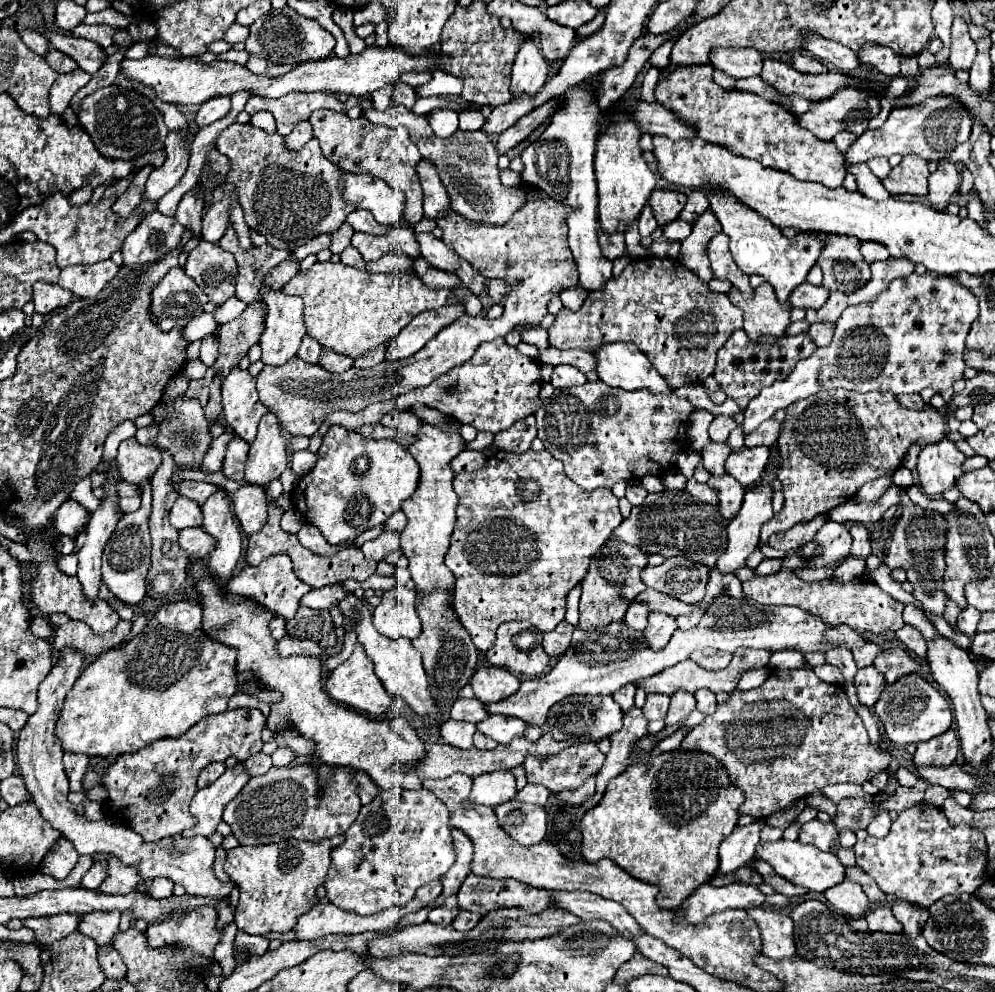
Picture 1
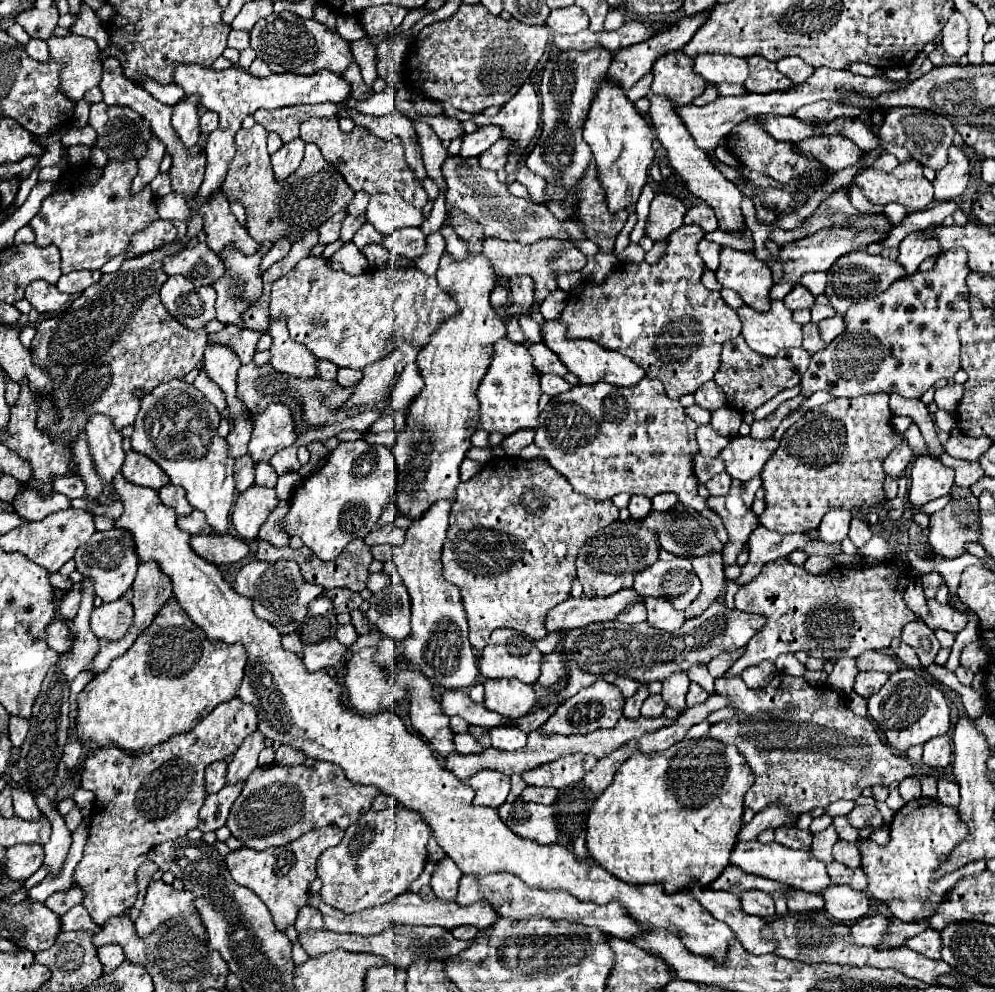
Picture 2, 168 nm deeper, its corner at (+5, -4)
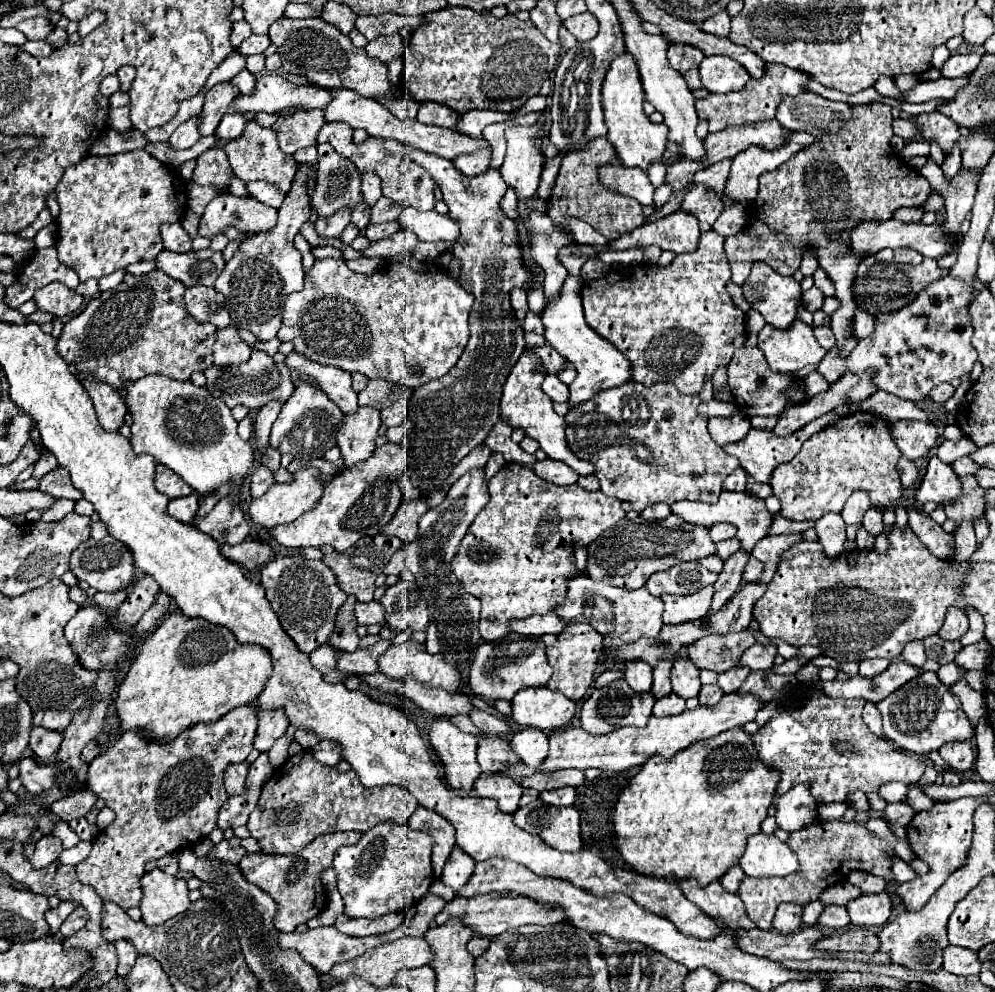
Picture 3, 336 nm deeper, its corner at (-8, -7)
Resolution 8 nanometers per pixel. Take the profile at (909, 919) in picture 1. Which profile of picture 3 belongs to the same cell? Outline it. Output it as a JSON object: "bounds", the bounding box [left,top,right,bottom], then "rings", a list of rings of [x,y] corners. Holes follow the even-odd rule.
{"bounds":[943,945,979,975],"rings":[[[947,945],[943,949],[943,969],[955,975],[977,975],[979,961],[975,959],[975,951],[959,945]]]}

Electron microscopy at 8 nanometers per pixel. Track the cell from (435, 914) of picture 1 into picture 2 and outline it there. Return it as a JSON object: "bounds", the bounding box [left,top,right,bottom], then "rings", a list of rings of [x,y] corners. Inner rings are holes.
{"bounds":[432,856,462,900],"rings":[[[446,856],[442,858],[436,868],[434,868],[434,874],[432,874],[432,890],[436,894],[436,898],[442,898],[442,900],[454,900],[456,898],[456,892],[458,892],[458,882],[462,878],[462,872],[460,868]]]}

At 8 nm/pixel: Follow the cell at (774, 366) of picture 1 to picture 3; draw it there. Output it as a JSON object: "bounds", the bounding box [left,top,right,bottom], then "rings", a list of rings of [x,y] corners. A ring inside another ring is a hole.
{"bounds":[727,345,805,417],"rings":[[[749,345],[733,353],[733,359],[727,367],[727,373],[729,373],[729,387],[731,387],[733,401],[735,401],[737,409],[743,411],[747,417],[777,415],[779,411],[783,411],[783,407],[787,403],[787,387],[791,387],[793,383],[805,385],[805,379],[799,375],[773,371],[765,361],[763,351],[759,351],[759,347],[749,347]]]}

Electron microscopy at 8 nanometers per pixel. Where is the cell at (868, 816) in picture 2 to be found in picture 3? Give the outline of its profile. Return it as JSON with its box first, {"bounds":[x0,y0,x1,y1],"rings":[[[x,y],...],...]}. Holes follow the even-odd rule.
{"bounds":[883,803,915,827],"rings":[[[891,803],[891,805],[887,805],[883,819],[887,823],[895,823],[895,825],[907,827],[907,823],[913,819],[913,815],[915,815],[915,811],[907,803]]]}

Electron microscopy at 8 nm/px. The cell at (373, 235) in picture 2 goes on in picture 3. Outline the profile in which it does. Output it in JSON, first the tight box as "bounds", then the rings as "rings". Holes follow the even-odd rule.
{"bounds":[365,221,399,241],"rings":[[[389,221],[389,223],[379,223],[379,225],[369,225],[365,235],[369,241],[381,241],[381,239],[389,239],[397,229],[399,229],[399,223]]]}

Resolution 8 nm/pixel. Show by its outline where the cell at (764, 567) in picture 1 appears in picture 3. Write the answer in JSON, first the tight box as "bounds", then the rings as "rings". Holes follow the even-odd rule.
{"bounds":[813,513,845,557],"rings":[[[829,513],[823,519],[815,521],[813,527],[819,533],[819,543],[821,543],[821,551],[825,557],[839,557],[845,549],[845,523],[841,519],[841,515],[837,513]]]}

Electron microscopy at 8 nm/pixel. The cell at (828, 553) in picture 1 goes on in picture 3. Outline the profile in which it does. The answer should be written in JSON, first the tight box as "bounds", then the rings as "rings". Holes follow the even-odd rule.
{"bounds":[841,493,871,525],"rings":[[[855,493],[847,499],[843,511],[841,511],[841,517],[845,521],[845,525],[859,525],[863,521],[863,515],[867,513],[867,509],[871,507],[867,495],[863,493]]]}

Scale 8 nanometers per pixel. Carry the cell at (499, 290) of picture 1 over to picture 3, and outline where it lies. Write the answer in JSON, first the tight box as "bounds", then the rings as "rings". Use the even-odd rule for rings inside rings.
{"bounds":[511,289,527,319],"rings":[[[511,289],[511,307],[515,311],[517,319],[523,319],[527,315],[527,293],[525,289]]]}

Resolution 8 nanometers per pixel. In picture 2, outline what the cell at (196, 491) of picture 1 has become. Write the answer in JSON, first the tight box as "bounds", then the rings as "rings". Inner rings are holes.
{"bounds":[160,484,192,516],"rings":[[[168,484],[164,488],[160,488],[160,500],[162,504],[166,504],[168,508],[174,508],[178,516],[188,516],[192,512],[192,506],[186,500],[186,492],[174,484]]]}

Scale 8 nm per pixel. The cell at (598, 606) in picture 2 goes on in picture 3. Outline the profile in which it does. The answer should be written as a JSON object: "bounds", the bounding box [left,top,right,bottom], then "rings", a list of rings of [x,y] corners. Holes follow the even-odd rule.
{"bounds":[511,611,567,635],"rings":[[[551,611],[547,615],[533,615],[519,623],[511,623],[511,629],[521,635],[545,635],[545,633],[559,635],[565,625],[567,625],[565,619],[561,619],[557,613]]]}

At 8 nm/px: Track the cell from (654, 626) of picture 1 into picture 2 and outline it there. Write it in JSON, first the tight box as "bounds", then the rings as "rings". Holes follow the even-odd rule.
{"bounds":[646,596,686,632],"rings":[[[662,596],[646,598],[646,608],[648,608],[648,624],[664,632],[676,632],[678,628],[682,628],[686,620],[684,610],[676,610],[668,600],[662,600]]]}

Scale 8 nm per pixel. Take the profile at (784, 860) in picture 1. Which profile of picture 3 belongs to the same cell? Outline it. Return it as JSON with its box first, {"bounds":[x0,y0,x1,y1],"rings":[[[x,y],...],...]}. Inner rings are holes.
{"bounds":[739,833,799,877],"rings":[[[757,833],[747,841],[739,865],[749,877],[785,877],[799,871],[795,851],[775,835],[763,833]]]}

